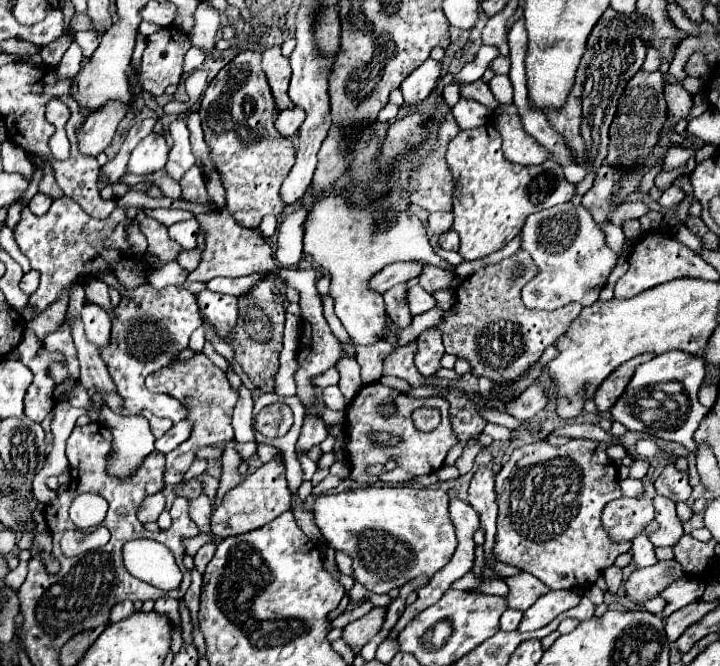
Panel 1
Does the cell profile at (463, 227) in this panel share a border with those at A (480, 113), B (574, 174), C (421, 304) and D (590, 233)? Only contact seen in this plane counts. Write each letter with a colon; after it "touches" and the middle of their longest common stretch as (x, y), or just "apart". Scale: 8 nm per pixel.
A: touches (476, 127)
B: touches (564, 177)
C: apart
D: touches (540, 211)

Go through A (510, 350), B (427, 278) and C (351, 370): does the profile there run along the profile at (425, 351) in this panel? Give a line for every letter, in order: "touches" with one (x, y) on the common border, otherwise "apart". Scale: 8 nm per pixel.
A: touches (440, 338)
B: apart
C: apart

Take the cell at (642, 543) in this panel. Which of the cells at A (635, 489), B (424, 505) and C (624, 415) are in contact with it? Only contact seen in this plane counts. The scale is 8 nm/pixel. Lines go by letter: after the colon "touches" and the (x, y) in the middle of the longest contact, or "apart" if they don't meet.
A: apart
B: apart
C: apart

